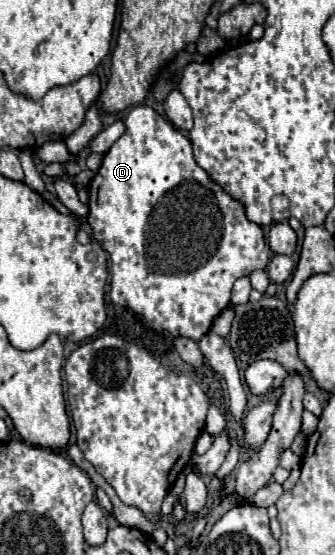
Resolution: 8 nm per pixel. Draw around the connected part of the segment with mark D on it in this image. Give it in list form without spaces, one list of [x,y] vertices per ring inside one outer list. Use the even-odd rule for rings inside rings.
[[[136,106],[130,110],[130,114],[124,120],[126,130],[124,134],[112,144],[112,148],[104,154],[102,166],[96,172],[96,176],[92,178],[92,182],[88,184],[88,224],[92,228],[92,236],[96,242],[100,242],[100,246],[108,252],[110,258],[110,298],[114,304],[124,306],[134,310],[136,314],[140,314],[154,330],[168,330],[172,336],[186,336],[192,340],[200,340],[212,326],[214,318],[230,304],[230,290],[232,284],[242,278],[248,276],[252,270],[264,270],[268,264],[268,246],[264,240],[264,232],[258,224],[252,224],[246,214],[242,204],[238,204],[238,200],[226,196],[226,192],[222,192],[222,188],[218,188],[218,184],[214,184],[208,174],[196,164],[194,154],[192,154],[192,144],[190,140],[176,130],[168,120],[164,120],[158,112],[154,112],[148,106]]]

